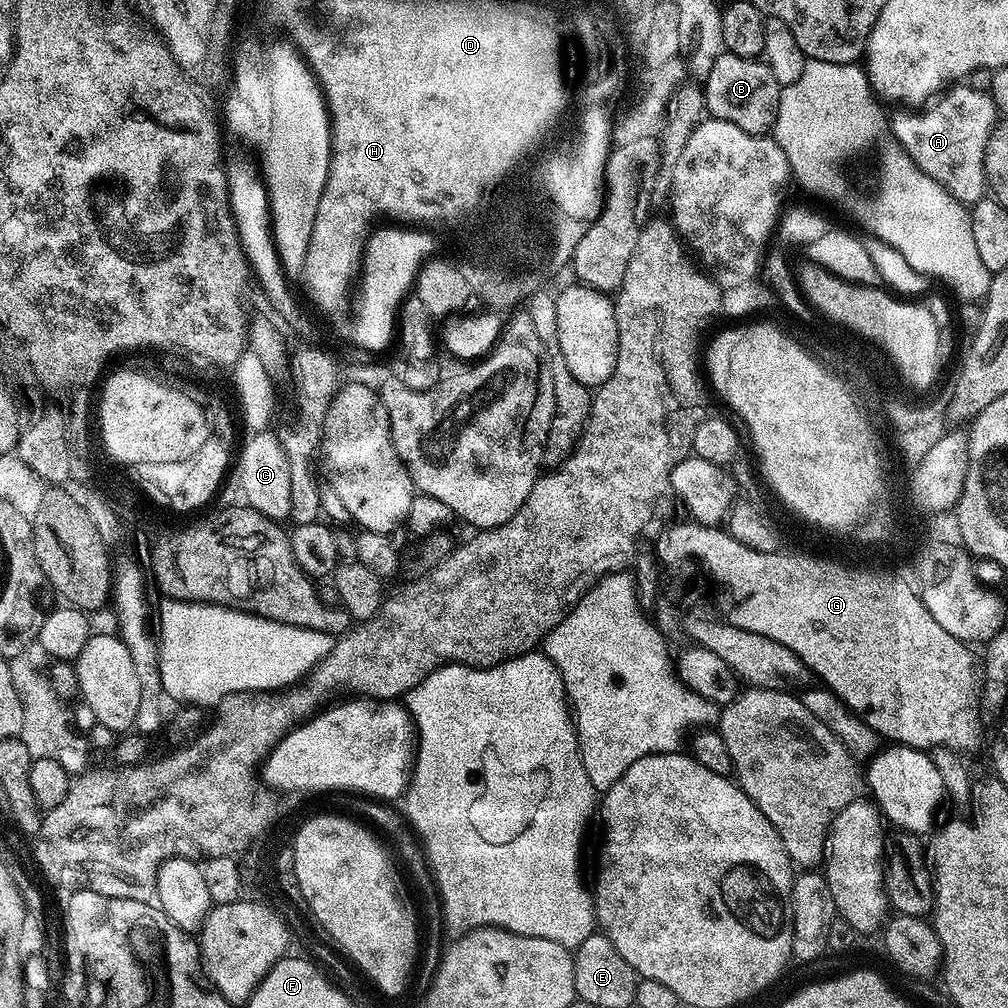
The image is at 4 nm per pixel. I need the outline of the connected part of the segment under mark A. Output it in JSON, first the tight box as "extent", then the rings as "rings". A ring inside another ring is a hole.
{"extent":[892,86,998,206],"rings":[[[952,86],[919,110],[900,111],[904,112],[896,112],[892,116],[892,132],[896,135],[895,143],[907,153],[909,159],[961,204],[973,206],[985,199],[988,179],[984,169],[984,155],[988,139],[998,123],[998,113],[991,95],[967,86]]]}

